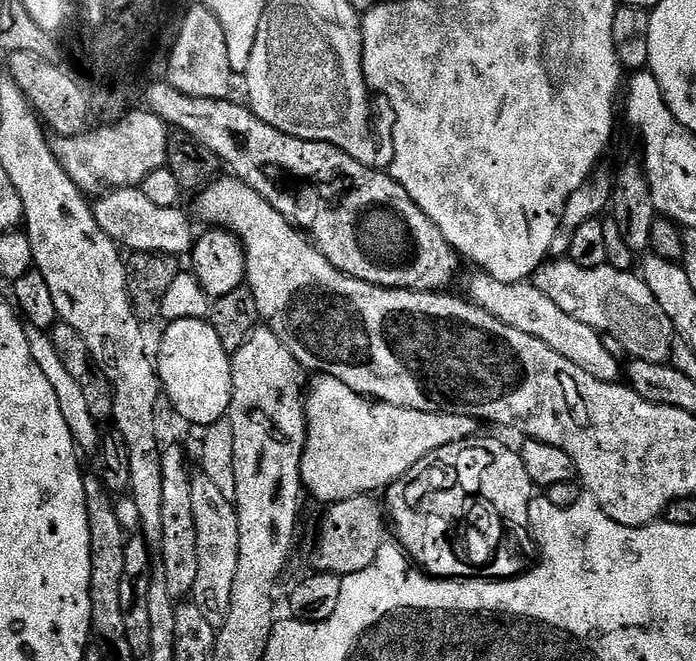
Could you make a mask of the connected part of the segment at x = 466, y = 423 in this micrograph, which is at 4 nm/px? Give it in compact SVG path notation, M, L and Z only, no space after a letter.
M321 375L316 385L306 392L306 415L308 417L308 437L304 447L304 457L300 463L300 483L312 491L324 506L342 502L346 498L376 494L387 490L396 480L406 475L416 463L440 447L450 447L452 443L471 440L481 430L480 424L472 416L460 412L427 412L424 406L392 405L360 395L334 375Z

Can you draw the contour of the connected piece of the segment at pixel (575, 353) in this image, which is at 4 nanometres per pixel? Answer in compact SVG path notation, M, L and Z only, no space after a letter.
M483 270L475 271L474 274L468 282L466 296L469 301L498 321L530 334L535 341L545 343L562 357L583 367L592 377L608 383L615 383L621 377L622 364L620 368L615 356L602 342L603 337L599 332L563 312L556 302L551 302L533 283L500 283Z

